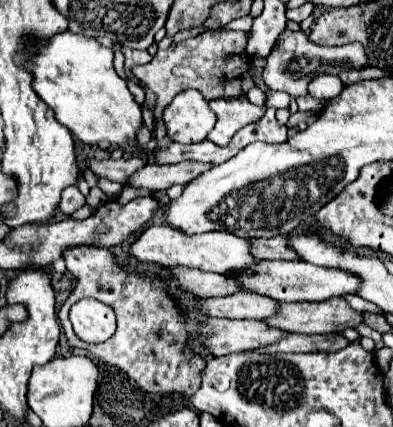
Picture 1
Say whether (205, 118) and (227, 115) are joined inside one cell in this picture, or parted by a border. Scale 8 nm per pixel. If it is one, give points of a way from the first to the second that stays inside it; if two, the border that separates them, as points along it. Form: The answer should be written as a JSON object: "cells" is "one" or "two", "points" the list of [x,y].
{"cells":"two","points":[[207,139],[208,134],[210,134],[210,132],[214,129],[214,126],[217,122],[216,113],[210,108],[209,101]]}

